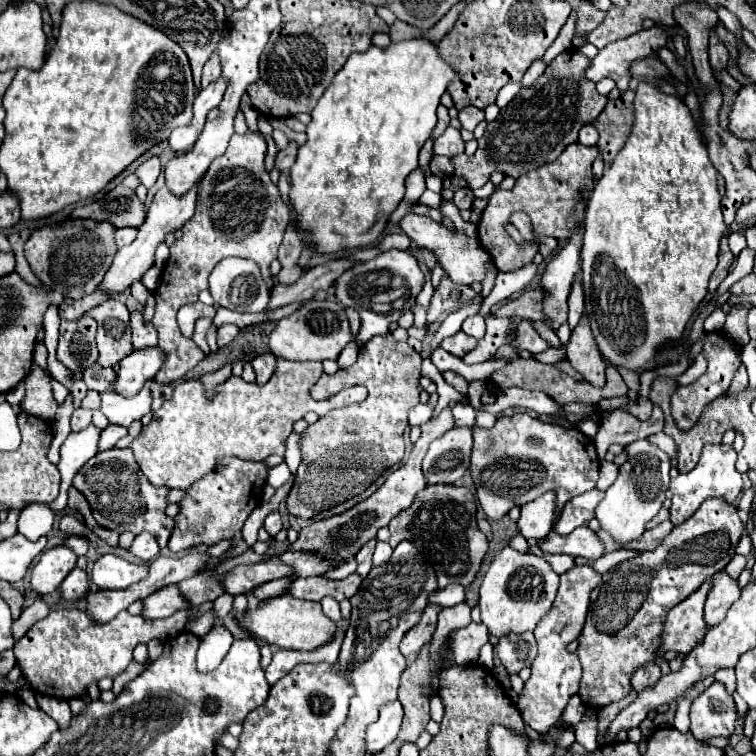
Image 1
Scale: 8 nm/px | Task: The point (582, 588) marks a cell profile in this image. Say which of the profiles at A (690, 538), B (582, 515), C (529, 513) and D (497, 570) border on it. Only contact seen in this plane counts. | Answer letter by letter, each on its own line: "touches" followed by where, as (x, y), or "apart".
A: touches (589, 606)
B: apart
C: apart
D: touches (551, 604)

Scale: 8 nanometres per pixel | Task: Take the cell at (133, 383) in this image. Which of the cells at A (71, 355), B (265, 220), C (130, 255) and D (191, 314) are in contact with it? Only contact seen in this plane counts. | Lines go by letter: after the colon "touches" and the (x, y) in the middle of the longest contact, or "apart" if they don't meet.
A: apart
B: touches (162, 361)
C: apart
D: apart

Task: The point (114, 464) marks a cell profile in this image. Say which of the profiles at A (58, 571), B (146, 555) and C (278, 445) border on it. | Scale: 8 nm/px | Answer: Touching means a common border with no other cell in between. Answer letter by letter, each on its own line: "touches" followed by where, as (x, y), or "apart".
A: apart
B: touches (150, 534)
C: touches (142, 472)

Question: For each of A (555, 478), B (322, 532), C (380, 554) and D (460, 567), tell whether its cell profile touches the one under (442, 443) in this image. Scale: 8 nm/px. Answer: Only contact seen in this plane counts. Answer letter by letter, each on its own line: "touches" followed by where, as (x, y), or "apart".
A: touches (471, 449)
B: touches (426, 453)
C: apart
D: touches (441, 483)

